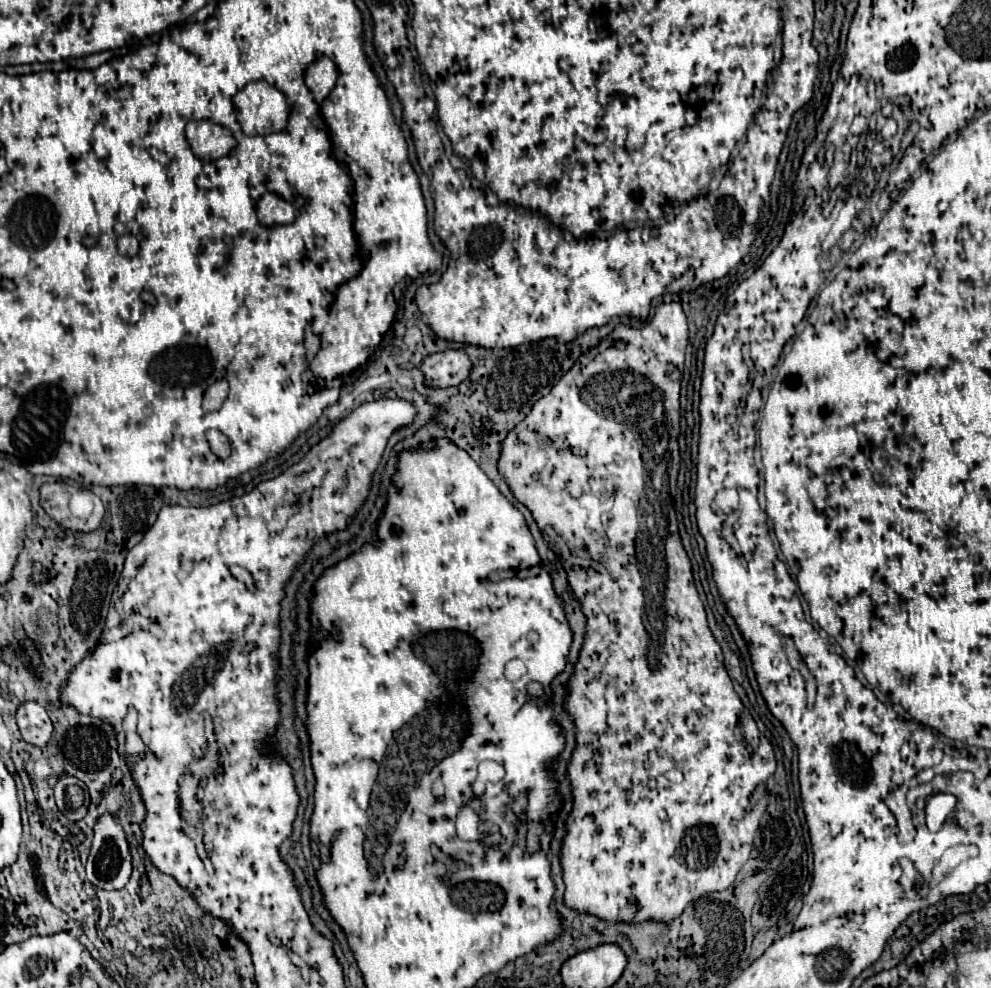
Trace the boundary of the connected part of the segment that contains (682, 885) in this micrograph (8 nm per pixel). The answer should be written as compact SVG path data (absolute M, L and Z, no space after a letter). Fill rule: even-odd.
M669 302L659 304L655 316L651 318L649 326L635 330L627 326L617 326L601 344L589 354L579 356L579 360L573 364L565 376L551 388L549 394L545 394L541 400L537 400L531 408L531 412L525 416L523 422L519 422L501 442L501 456L497 462L497 470L501 478L507 482L513 496L531 510L531 516L535 518L537 526L545 530L551 526L561 538L565 534L565 542L573 556L583 558L583 566L567 566L567 580L575 596L579 598L581 612L587 618L587 630L583 638L583 646L579 650L579 660L575 662L575 670L571 678L565 684L567 698L563 702L563 708L571 716L575 724L575 750L571 754L571 760L567 764L567 778L571 782L573 790L573 810L567 816L567 834L561 842L561 868L563 868L563 882L565 882L565 906L593 914L602 920L616 922L619 908L633 910L631 916L623 916L627 922L671 922L693 898L701 898L707 892L725 890L733 884L737 872L741 866L749 860L751 842L755 836L755 830L759 828L759 820L767 808L767 780L775 774L777 760L771 742L759 732L751 712L743 706L741 698L733 690L733 682L725 670L723 664L723 652L717 644L709 624L707 614L703 608L703 602L697 594L697 588L693 584L691 574L691 562L689 556L681 544L679 530L677 530L677 516L671 497L676 495L677 478L680 468L680 451L678 445L679 436L679 390L681 390L681 374L683 374L683 362L685 362L685 348L687 348L689 336L687 336L687 318L681 310L681 304ZM581 494L595 494L597 498L613 498L615 500L615 528L607 530L607 540L587 528L587 510L581 508L579 496ZM593 562L599 562L605 572L593 572ZM657 778L657 786L649 788L647 780Z

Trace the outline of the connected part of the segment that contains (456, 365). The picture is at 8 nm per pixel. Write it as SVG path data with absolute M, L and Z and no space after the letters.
M445 350L427 356L420 369L425 377L425 386L431 388L449 388L461 384L469 378L469 356L461 350Z

